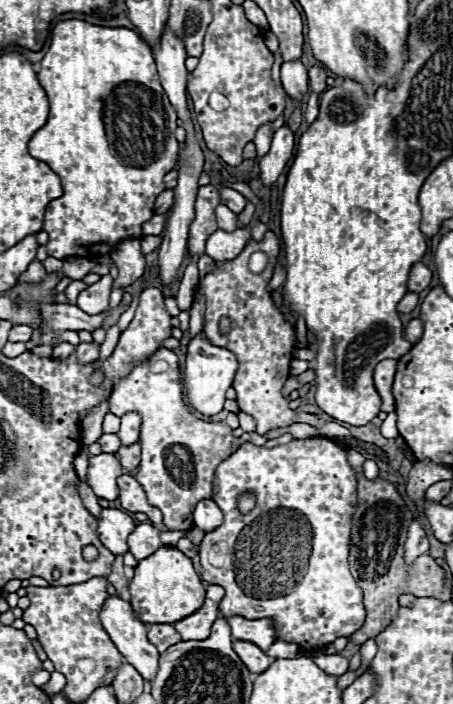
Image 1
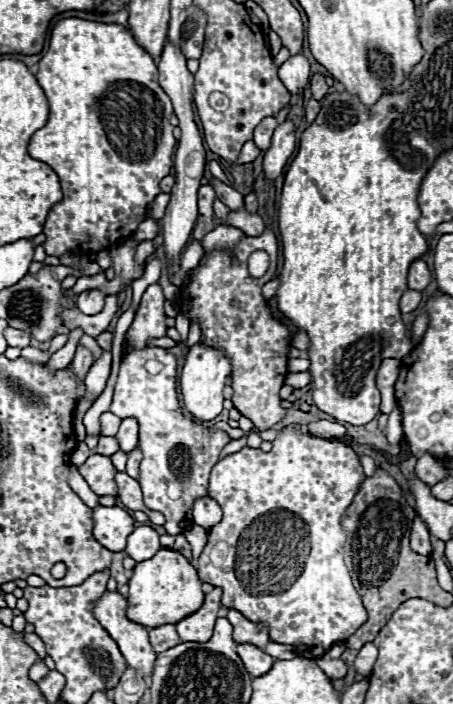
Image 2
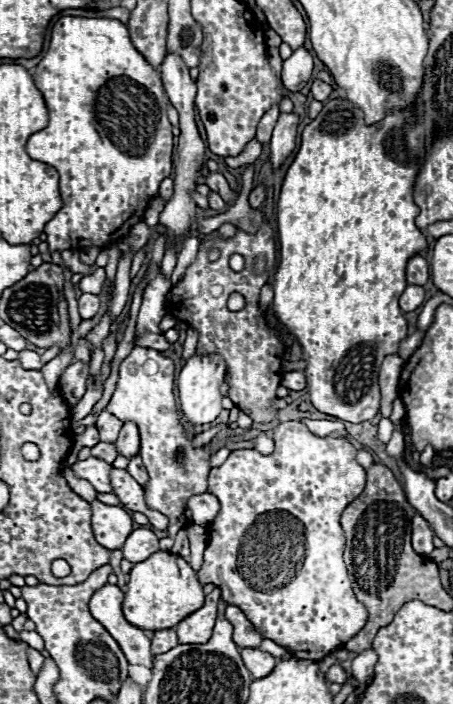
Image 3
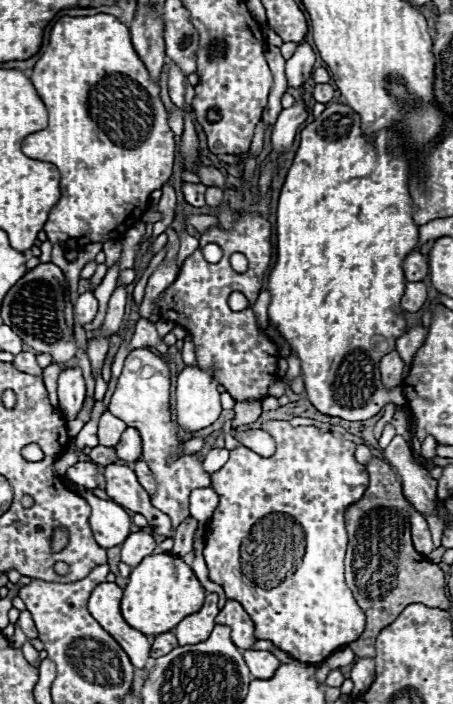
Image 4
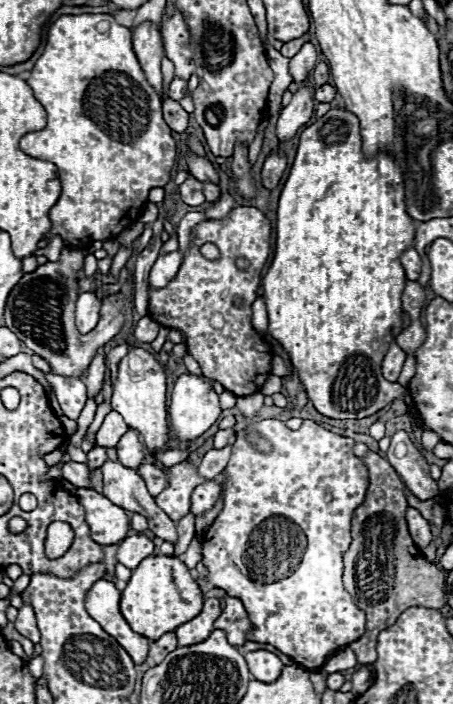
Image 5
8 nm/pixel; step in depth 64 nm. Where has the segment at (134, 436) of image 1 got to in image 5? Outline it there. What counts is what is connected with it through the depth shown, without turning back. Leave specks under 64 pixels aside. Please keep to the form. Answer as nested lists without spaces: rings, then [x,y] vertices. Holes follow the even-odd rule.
[[[130,428],[118,442],[118,462],[122,462],[128,468],[138,468],[144,460],[144,444],[138,440],[138,434]]]

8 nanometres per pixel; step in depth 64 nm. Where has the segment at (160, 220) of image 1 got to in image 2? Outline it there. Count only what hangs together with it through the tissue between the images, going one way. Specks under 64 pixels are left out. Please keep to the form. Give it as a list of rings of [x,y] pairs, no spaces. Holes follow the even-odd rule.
[[[144,220],[140,226],[138,226],[138,230],[134,232],[134,240],[136,242],[142,242],[142,240],[150,240],[150,238],[154,238],[154,236],[158,236],[158,232],[160,232],[160,222],[158,220]]]

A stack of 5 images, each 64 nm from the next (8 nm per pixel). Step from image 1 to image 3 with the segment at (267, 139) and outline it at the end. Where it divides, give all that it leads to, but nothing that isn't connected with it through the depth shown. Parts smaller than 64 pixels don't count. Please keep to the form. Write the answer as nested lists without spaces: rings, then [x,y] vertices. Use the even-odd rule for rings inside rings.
[[[272,106],[272,108],[262,116],[262,120],[260,120],[258,128],[256,128],[256,140],[258,140],[260,144],[268,144],[268,142],[270,142],[270,134],[272,134],[276,122],[278,122],[278,106]]]

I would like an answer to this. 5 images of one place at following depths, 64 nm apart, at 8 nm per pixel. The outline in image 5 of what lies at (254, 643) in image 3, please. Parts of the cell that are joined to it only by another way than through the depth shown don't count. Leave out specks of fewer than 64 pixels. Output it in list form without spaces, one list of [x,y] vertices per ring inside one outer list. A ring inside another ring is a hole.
[[[226,596],[226,608],[218,616],[218,620],[214,622],[214,628],[226,630],[230,644],[244,646],[246,634],[250,630],[250,620],[248,620],[248,614],[246,614],[246,610],[238,598]]]

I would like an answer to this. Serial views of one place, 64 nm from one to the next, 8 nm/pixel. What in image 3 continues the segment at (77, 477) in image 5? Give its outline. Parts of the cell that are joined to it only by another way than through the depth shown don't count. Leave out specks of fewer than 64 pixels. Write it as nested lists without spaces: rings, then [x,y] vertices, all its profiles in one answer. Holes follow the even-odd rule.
[[[86,458],[82,462],[76,462],[72,466],[74,474],[88,480],[96,492],[102,492],[102,494],[108,494],[112,492],[112,486],[110,486],[110,470],[112,470],[112,464],[100,460],[100,458]]]

